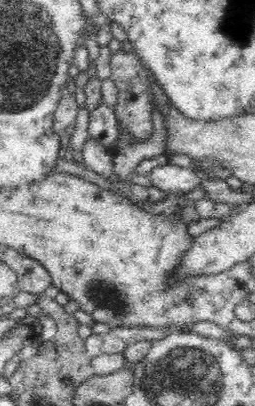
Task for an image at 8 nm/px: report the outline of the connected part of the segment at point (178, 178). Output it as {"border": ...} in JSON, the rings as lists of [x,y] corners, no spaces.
{"border":[[[170,163],[153,168],[150,180],[153,186],[169,194],[189,194],[203,182],[193,170]]]}

